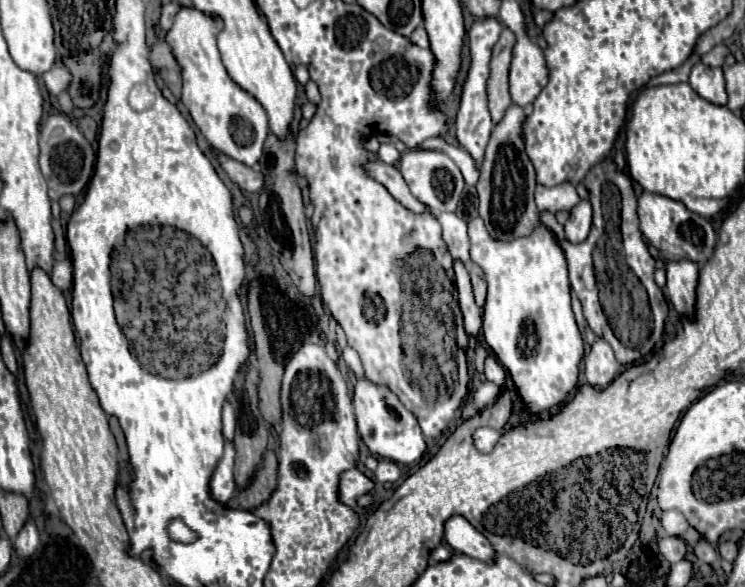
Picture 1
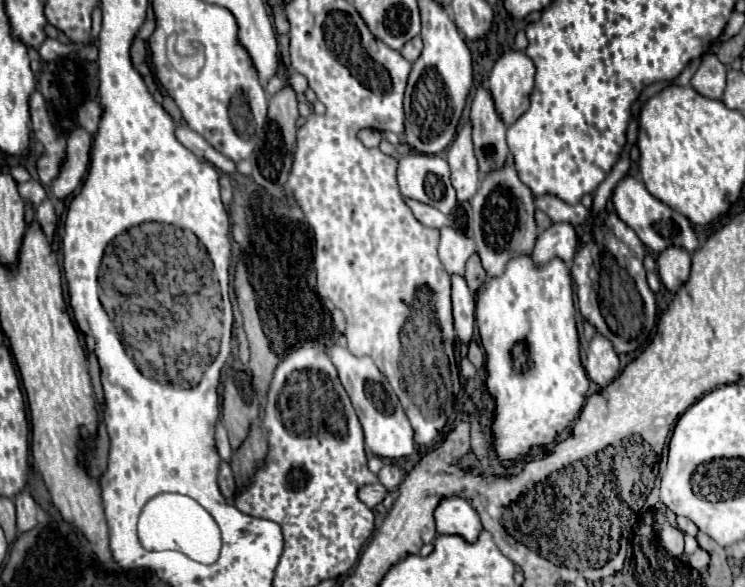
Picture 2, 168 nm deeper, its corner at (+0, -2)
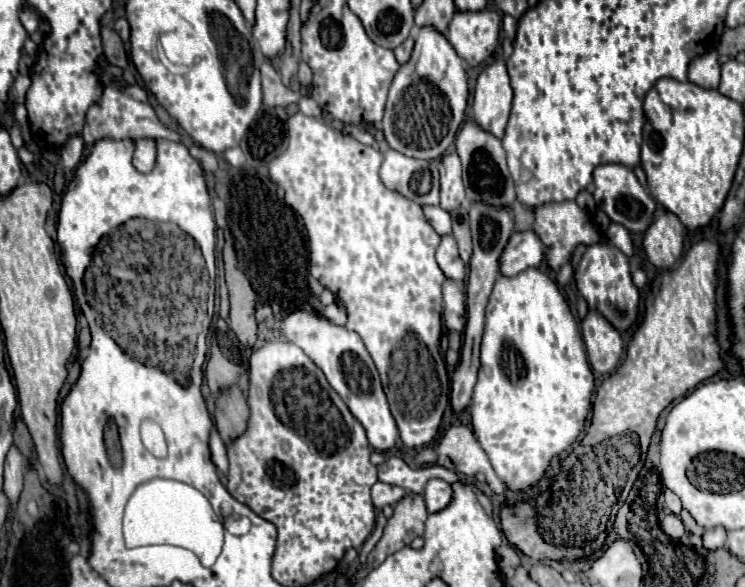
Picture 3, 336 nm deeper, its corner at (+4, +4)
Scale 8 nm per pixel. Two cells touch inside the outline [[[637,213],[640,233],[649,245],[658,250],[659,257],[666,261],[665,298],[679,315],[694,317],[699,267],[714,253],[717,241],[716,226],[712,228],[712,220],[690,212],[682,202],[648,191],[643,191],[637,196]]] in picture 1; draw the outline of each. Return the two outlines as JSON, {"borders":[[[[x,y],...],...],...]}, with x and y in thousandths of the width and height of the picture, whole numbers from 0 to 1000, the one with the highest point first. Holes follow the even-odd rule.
{"borders":[[[[863,325],[855,334],[855,363],[859,397],[893,445],[929,443],[941,453],[956,438],[962,411],[961,385],[956,388],[956,375],[926,361],[915,344]]],[[[929,443],[893,446],[893,508],[914,538],[932,540],[938,455]]]]}

